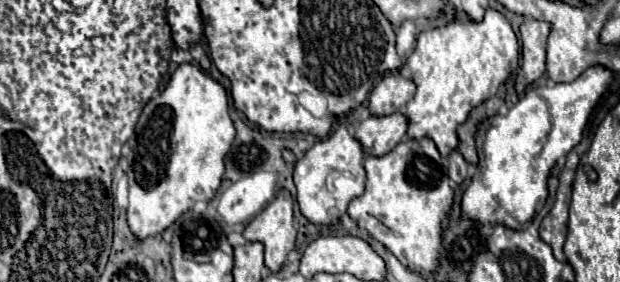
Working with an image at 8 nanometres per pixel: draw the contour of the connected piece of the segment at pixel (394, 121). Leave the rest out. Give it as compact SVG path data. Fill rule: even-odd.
M402 111L392 115L370 115L362 121L354 133L354 137L364 145L364 151L372 155L386 155L392 151L408 131L408 117Z

